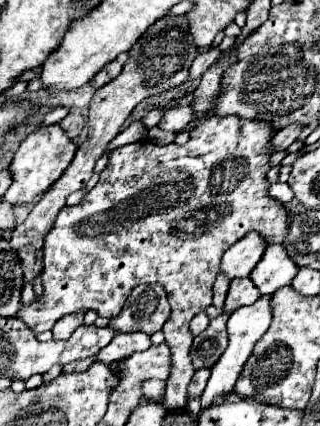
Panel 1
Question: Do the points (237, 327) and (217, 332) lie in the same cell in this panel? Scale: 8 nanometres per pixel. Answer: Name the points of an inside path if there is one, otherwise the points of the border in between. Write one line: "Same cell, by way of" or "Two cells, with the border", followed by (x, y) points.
Two cells, with the border (211, 369), (219, 361), (219, 358), (221, 358), (223, 352), (225, 352), (228, 346), (228, 315)

